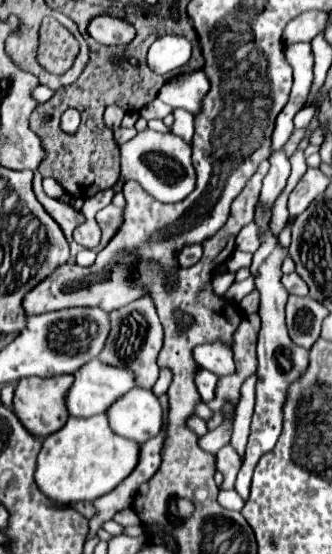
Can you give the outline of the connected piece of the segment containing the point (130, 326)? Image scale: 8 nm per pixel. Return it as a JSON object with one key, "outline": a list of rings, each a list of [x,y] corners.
{"outline":[[[138,298],[136,302],[130,302],[114,312],[110,312],[112,330],[108,332],[108,342],[104,344],[104,350],[100,352],[100,362],[108,362],[108,366],[124,366],[136,374],[136,386],[150,390],[154,382],[158,380],[158,366],[156,356],[162,348],[162,324],[158,320],[158,314],[154,310],[154,304],[150,298]]]}

